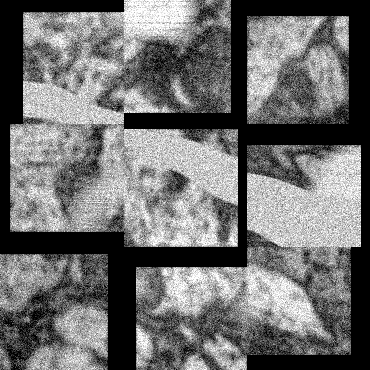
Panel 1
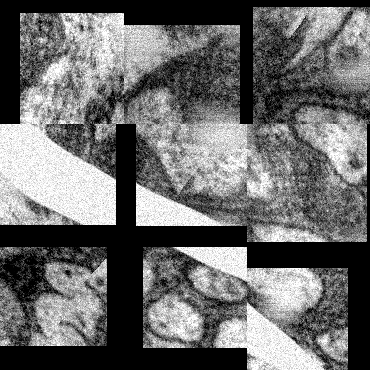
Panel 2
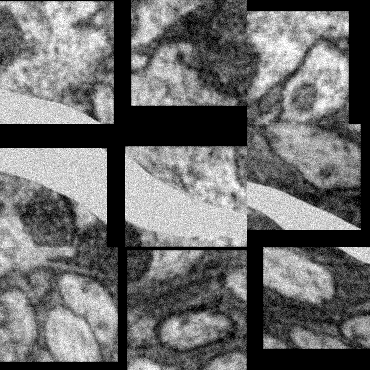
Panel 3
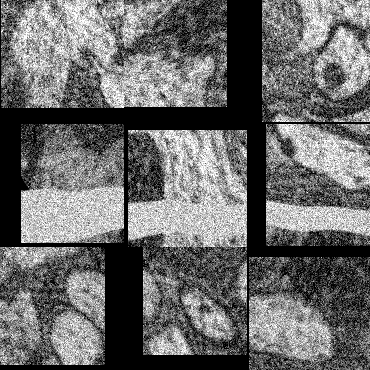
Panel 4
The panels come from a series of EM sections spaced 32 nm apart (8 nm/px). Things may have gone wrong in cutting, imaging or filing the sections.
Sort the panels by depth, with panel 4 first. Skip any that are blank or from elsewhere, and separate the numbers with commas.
4, 2, 3, 1

